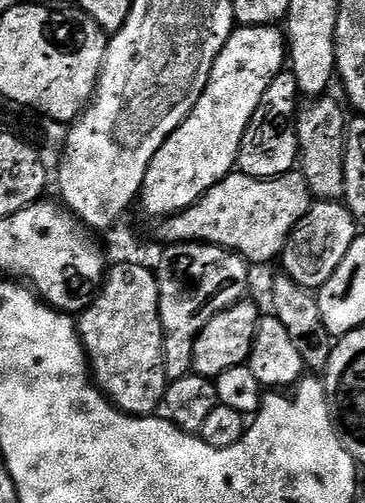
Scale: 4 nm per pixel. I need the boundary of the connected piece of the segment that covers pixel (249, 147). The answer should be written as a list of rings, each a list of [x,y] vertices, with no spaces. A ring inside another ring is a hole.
[[[283,71],[272,79],[268,91],[260,99],[260,107],[256,107],[256,115],[248,123],[244,131],[242,149],[238,153],[237,168],[244,175],[268,179],[282,177],[291,172],[298,164],[298,133],[294,123],[300,108],[300,94],[296,75]]]

